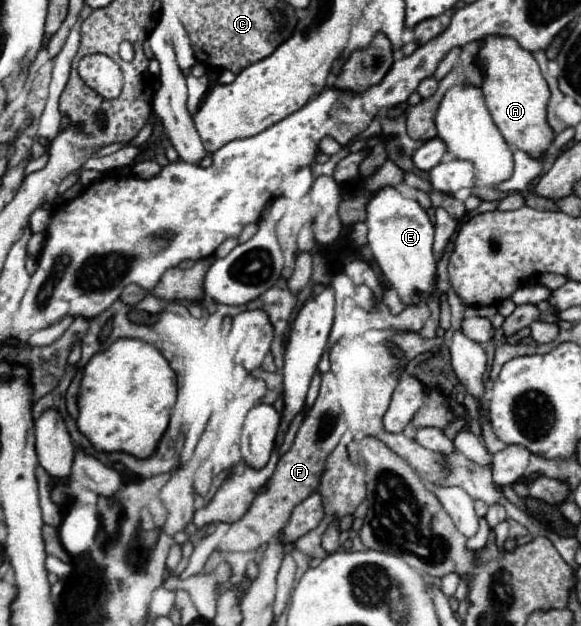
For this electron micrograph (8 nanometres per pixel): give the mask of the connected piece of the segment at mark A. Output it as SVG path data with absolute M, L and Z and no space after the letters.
M486 36L474 64L482 72L482 92L492 120L504 140L510 148L524 150L530 156L542 156L550 148L554 132L546 122L546 102L550 98L550 90L534 56L510 36Z

